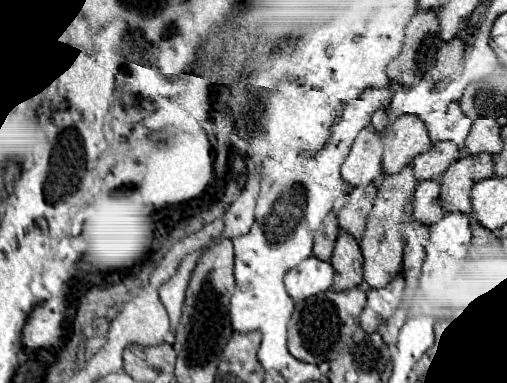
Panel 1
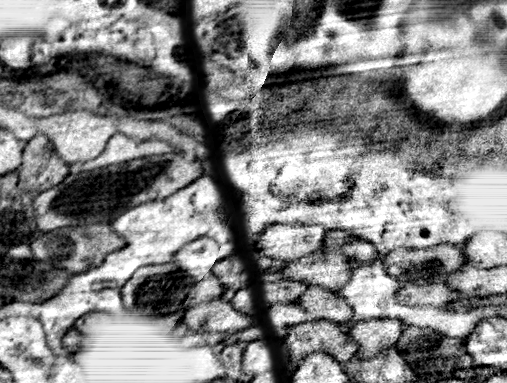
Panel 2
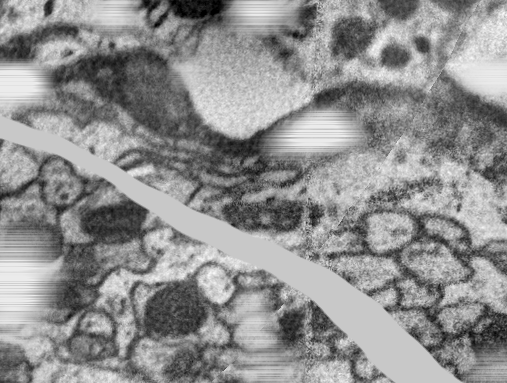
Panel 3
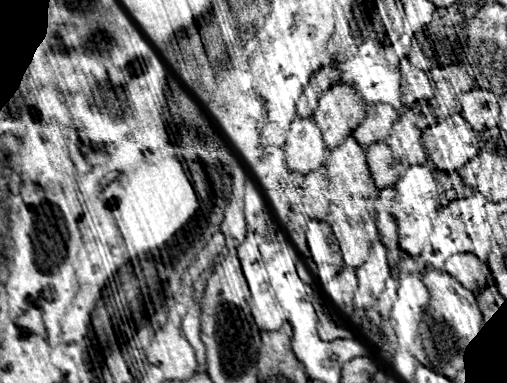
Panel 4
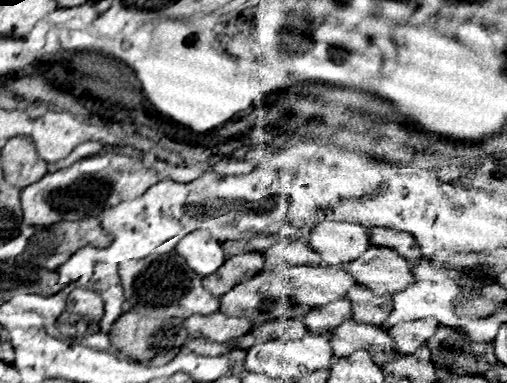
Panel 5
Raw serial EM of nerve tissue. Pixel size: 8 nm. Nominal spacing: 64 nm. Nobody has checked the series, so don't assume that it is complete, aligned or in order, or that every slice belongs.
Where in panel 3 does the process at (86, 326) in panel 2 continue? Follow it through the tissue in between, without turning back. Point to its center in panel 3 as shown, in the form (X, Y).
(94, 323)

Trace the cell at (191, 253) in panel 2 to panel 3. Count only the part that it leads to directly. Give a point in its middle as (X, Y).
(212, 281)

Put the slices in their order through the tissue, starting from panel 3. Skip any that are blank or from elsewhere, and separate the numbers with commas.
3, 5, 4, 1, 2

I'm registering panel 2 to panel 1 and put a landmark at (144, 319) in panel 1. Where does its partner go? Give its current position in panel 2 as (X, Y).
(81, 137)

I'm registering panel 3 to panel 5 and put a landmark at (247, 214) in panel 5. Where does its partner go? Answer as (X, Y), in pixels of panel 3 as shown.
(270, 228)

